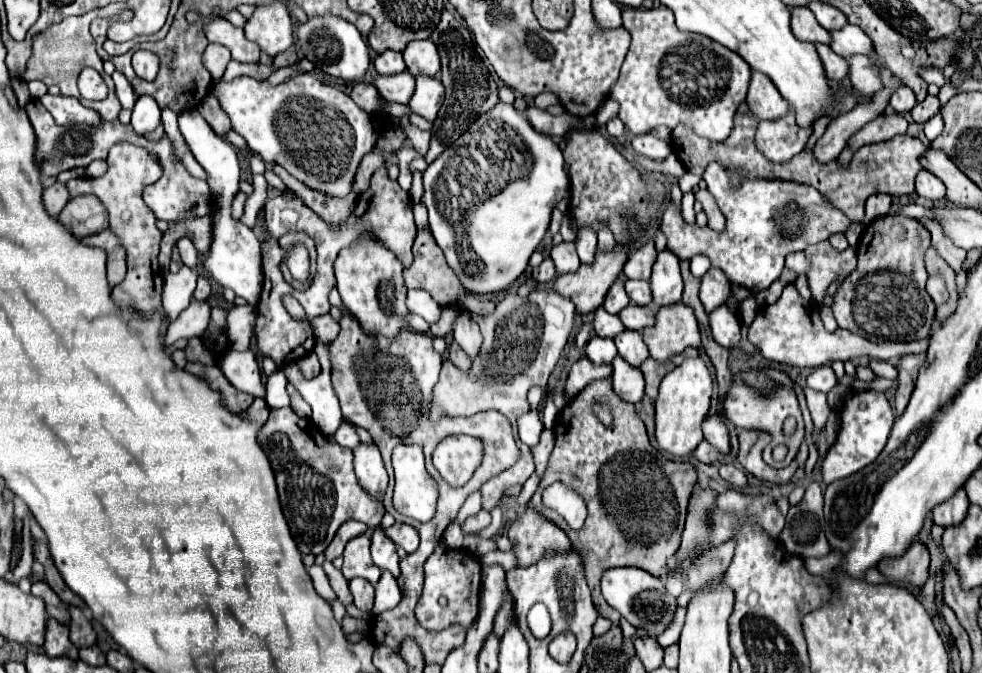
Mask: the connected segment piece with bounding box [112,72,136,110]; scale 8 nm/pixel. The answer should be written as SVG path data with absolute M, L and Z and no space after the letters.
M114 72L114 74L112 74L112 80L114 80L114 84L116 84L116 94L118 94L120 102L122 102L122 108L132 110L132 108L134 108L134 102L136 102L136 96L134 96L134 92L132 92L128 80L126 80L120 72Z

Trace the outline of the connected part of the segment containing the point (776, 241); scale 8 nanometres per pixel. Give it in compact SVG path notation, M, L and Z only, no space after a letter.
M712 162L702 178L706 180L718 208L726 216L726 230L714 232L710 228L686 224L680 210L670 202L660 220L660 230L668 240L668 250L680 260L706 254L712 260L712 266L722 268L730 282L740 284L754 294L766 290L774 280L780 278L784 258L790 252L798 252L810 244L828 240L832 234L844 232L850 226L846 216L832 208L824 196L810 186L782 180L752 180L744 182L740 188L732 188L726 168L718 162Z

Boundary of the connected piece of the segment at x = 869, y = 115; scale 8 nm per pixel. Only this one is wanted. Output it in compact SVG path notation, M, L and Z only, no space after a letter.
M892 78L870 102L862 102L862 104L858 104L854 110L838 116L838 118L834 118L834 120L828 124L824 136L822 136L822 138L816 142L816 146L812 148L812 150L814 150L814 158L816 158L820 164L826 164L826 162L836 160L838 154L842 152L842 148L846 146L848 138L850 138L854 132L858 132L866 122L874 120L876 116L880 116L880 114L884 112L886 104L888 104L888 100L890 100L890 94L892 94L898 86L902 86L900 80Z

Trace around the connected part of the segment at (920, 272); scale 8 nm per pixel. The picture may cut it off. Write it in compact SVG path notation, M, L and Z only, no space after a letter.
M882 216L870 222L858 240L858 268L840 284L832 298L838 326L870 342L926 338L936 310L926 292L924 254L928 248L930 232L914 218Z

